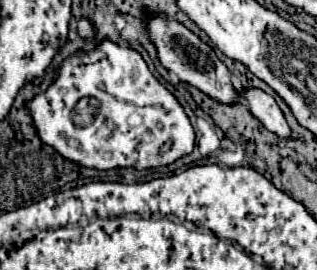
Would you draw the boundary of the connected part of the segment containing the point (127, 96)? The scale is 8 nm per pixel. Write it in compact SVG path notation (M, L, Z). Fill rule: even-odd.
M109 39L101 41L93 51L69 55L59 65L57 77L45 93L27 101L27 109L35 121L39 139L45 145L51 145L61 157L67 157L81 167L153 169L175 163L195 147L193 125L177 97L153 77L139 51L121 47ZM81 97L95 97L101 103L93 125L83 129L75 127L69 117ZM133 103L143 103L143 107Z

